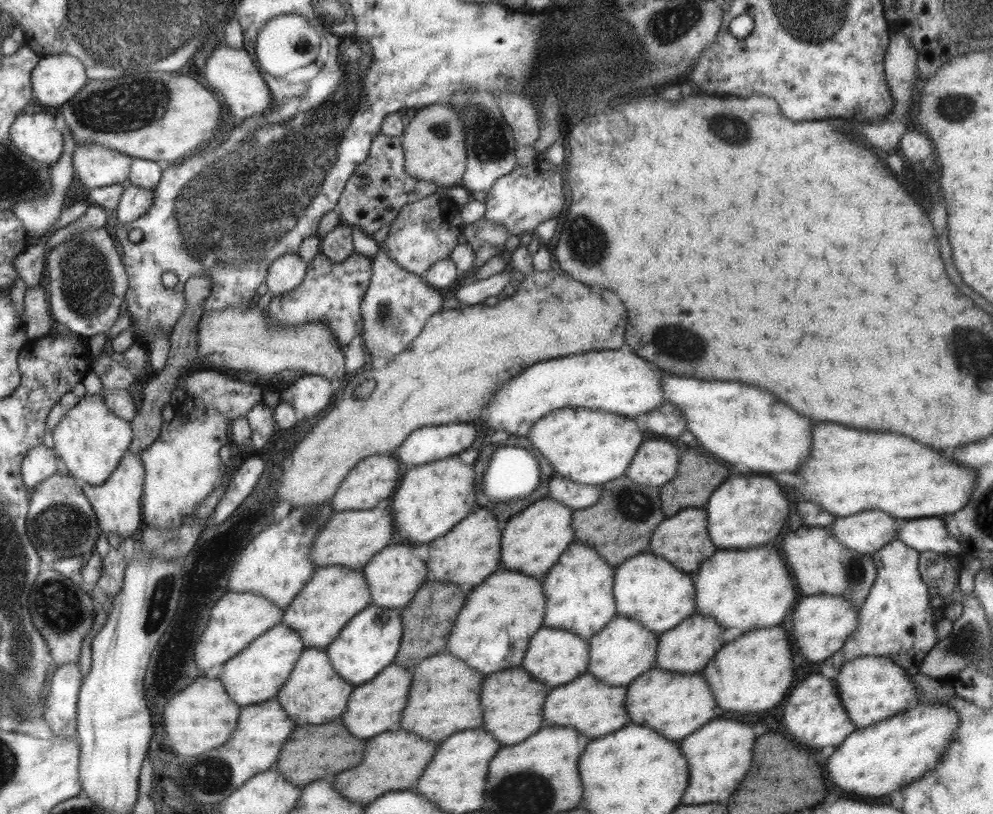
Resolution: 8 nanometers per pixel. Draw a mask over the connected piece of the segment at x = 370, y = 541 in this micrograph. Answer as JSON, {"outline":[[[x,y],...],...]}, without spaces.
{"outline":[[[374,508],[374,510],[338,512],[318,531],[310,548],[309,558],[316,568],[337,565],[361,570],[378,552],[390,545],[392,536],[394,536],[394,526],[390,510]]]}

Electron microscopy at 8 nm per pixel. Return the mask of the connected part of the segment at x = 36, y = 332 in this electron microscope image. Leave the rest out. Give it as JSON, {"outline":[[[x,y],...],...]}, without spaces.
{"outline":[[[40,286],[25,290],[24,316],[26,334],[28,334],[29,339],[42,338],[42,336],[50,333],[54,320],[50,315],[46,292]]]}

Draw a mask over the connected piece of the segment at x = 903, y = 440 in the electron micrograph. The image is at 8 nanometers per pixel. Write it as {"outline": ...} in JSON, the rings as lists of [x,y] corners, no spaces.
{"outline":[[[820,422],[812,426],[812,450],[804,466],[796,472],[802,476],[802,486],[796,490],[804,500],[820,504],[826,513],[834,517],[850,517],[870,510],[880,510],[890,514],[896,520],[908,520],[924,517],[942,517],[963,510],[975,486],[976,472],[970,466],[952,464],[942,452],[930,450],[912,438],[900,434],[882,434],[854,430],[840,424]]]}

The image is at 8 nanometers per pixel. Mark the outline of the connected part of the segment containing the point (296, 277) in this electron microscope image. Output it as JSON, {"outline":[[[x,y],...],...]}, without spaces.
{"outline":[[[299,253],[285,254],[272,262],[267,270],[266,285],[272,297],[292,291],[306,276],[308,265]]]}

